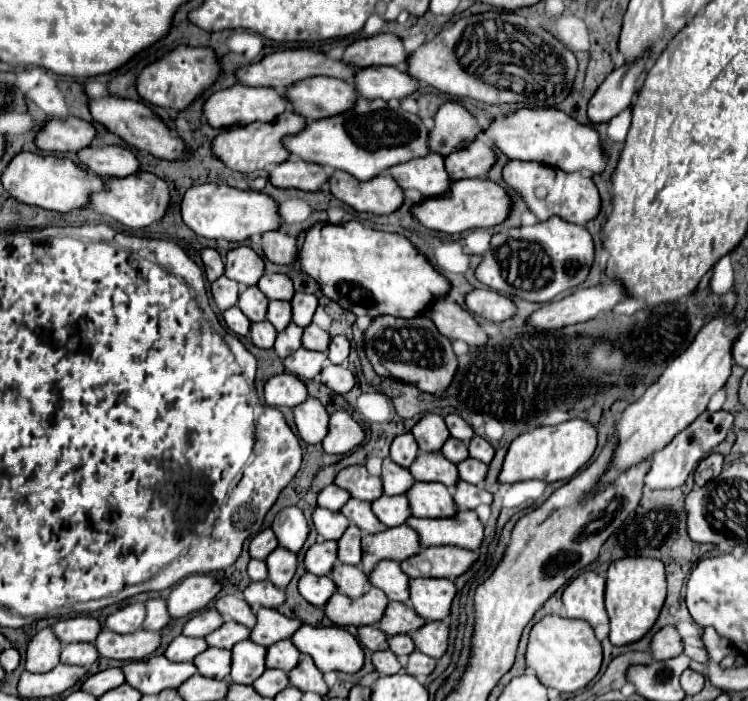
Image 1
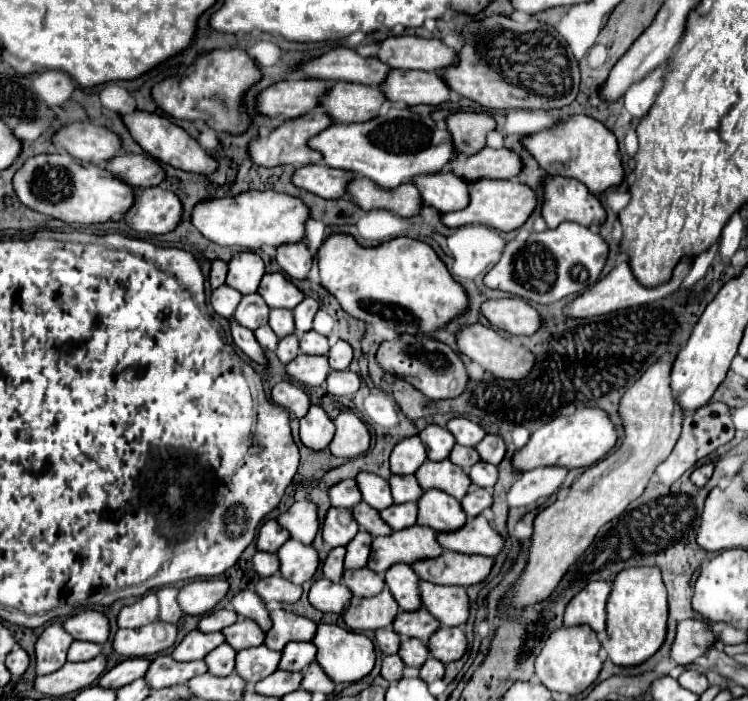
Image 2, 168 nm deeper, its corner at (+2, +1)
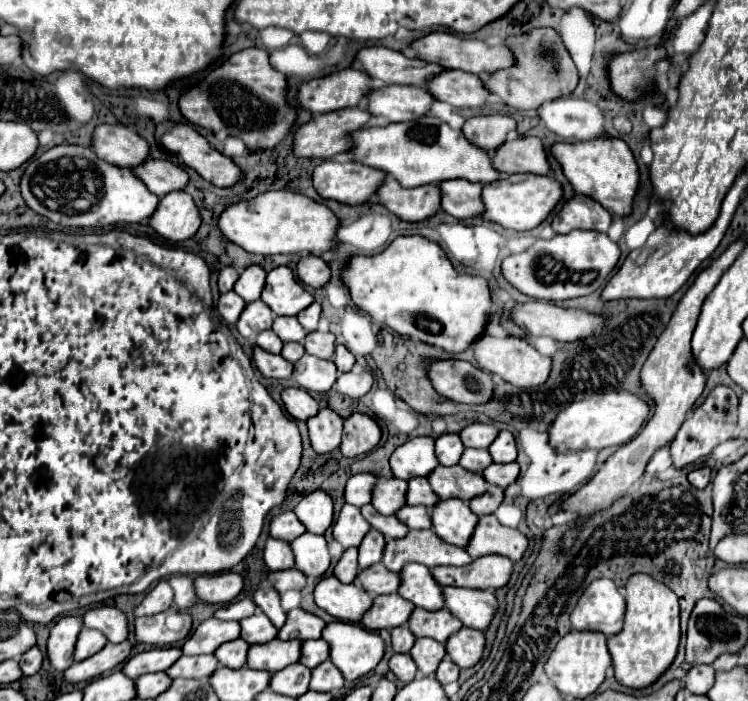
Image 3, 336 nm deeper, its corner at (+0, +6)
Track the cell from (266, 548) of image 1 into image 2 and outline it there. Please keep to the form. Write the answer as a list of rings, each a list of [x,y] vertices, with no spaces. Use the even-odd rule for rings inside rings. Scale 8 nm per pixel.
[[[268,519],[262,527],[260,527],[260,533],[258,533],[258,549],[260,551],[270,551],[270,553],[276,553],[286,541],[290,539],[288,531],[284,527],[278,525],[276,519]]]

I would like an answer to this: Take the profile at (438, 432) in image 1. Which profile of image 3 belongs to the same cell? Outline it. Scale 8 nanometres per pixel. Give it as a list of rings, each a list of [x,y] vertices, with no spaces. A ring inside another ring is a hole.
[[[442,434],[436,438],[436,458],[444,466],[454,466],[464,452],[464,444],[458,434]]]

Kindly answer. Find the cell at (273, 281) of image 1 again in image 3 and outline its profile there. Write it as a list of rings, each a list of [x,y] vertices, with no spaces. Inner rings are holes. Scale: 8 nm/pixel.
[[[278,266],[268,272],[262,300],[276,316],[296,316],[300,310],[314,302],[314,296],[304,290],[288,266]]]

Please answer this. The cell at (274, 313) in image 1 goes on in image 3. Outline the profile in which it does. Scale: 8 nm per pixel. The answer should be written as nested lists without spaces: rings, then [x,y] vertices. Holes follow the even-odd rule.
[[[278,316],[272,324],[272,330],[284,342],[302,342],[306,336],[306,330],[300,326],[300,322],[294,316]]]

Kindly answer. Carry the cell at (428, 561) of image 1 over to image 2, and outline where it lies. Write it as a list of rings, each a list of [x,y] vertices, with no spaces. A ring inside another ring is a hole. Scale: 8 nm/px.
[[[446,551],[436,559],[426,559],[414,563],[414,571],[422,581],[430,581],[436,585],[462,585],[470,587],[482,583],[494,565],[492,557],[482,555],[462,555],[454,551]]]

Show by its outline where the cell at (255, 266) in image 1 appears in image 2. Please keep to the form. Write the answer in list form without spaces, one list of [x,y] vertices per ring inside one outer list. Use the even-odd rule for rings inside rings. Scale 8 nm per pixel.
[[[250,251],[236,253],[228,263],[228,267],[230,267],[226,277],[228,287],[234,287],[242,295],[256,293],[258,283],[264,275],[264,261],[256,253],[250,253]]]

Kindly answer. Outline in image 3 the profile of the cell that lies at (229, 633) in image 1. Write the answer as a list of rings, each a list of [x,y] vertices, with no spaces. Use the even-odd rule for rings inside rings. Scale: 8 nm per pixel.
[[[256,612],[244,620],[240,620],[242,632],[240,638],[246,640],[248,644],[264,644],[270,642],[272,638],[276,638],[278,630],[272,626],[272,622],[268,622],[268,616],[262,612]]]

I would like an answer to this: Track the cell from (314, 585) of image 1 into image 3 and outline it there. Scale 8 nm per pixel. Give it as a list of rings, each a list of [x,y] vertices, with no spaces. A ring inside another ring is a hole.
[[[324,576],[314,590],[316,604],[328,614],[344,622],[360,622],[362,614],[372,606],[372,596],[364,588],[352,584],[342,584],[336,576]]]

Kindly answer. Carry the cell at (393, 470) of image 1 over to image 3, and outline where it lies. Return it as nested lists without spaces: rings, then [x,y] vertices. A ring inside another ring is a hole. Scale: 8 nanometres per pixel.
[[[414,476],[408,480],[408,492],[406,492],[406,502],[408,504],[424,504],[432,506],[438,502],[438,496],[432,492],[428,480],[424,476]]]

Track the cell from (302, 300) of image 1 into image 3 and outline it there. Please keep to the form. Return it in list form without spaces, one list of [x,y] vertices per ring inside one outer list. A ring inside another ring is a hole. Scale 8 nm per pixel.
[[[312,302],[312,304],[310,304],[306,310],[302,310],[296,318],[298,318],[298,322],[300,322],[308,332],[316,330],[318,318],[320,318],[320,304],[318,304],[318,302]]]

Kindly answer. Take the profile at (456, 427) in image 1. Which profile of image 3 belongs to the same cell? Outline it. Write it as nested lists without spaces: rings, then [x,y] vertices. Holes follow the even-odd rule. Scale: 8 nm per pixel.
[[[480,422],[468,424],[460,432],[460,438],[462,438],[464,446],[472,446],[472,448],[488,448],[494,442],[496,436],[498,436],[498,428],[496,426],[480,424]]]

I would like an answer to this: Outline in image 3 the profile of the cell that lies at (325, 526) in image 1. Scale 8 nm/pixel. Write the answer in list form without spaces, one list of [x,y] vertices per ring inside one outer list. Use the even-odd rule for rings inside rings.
[[[344,504],[338,514],[338,520],[332,528],[332,534],[344,548],[348,548],[348,546],[360,546],[360,542],[368,530],[370,530],[370,526],[368,526],[368,522],[364,522],[360,508],[356,508],[352,504]]]

